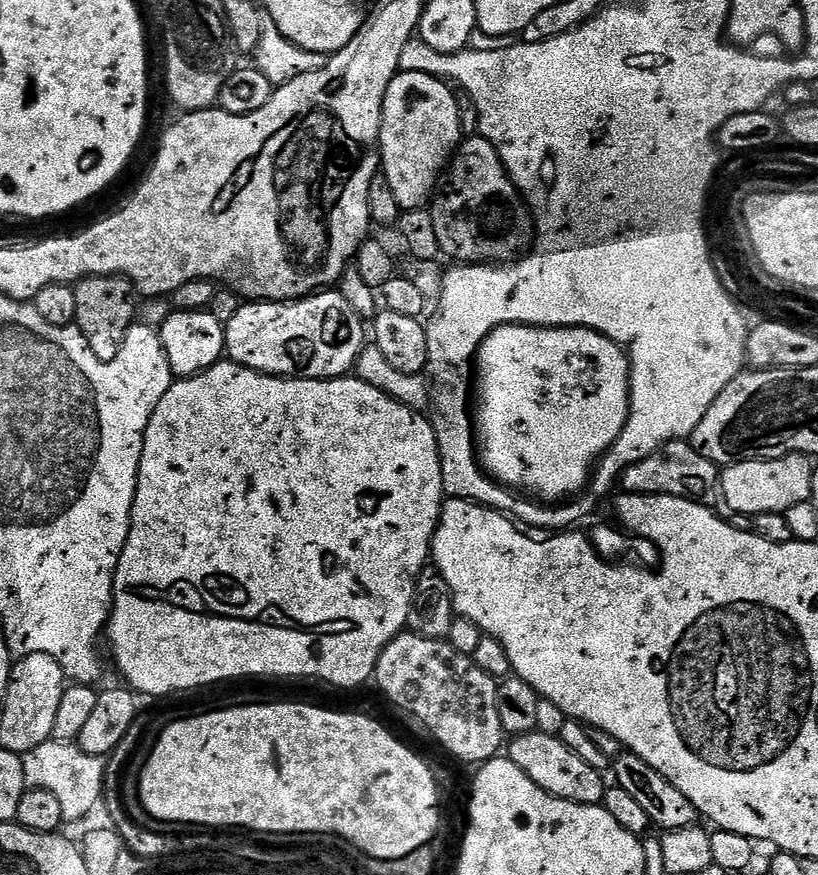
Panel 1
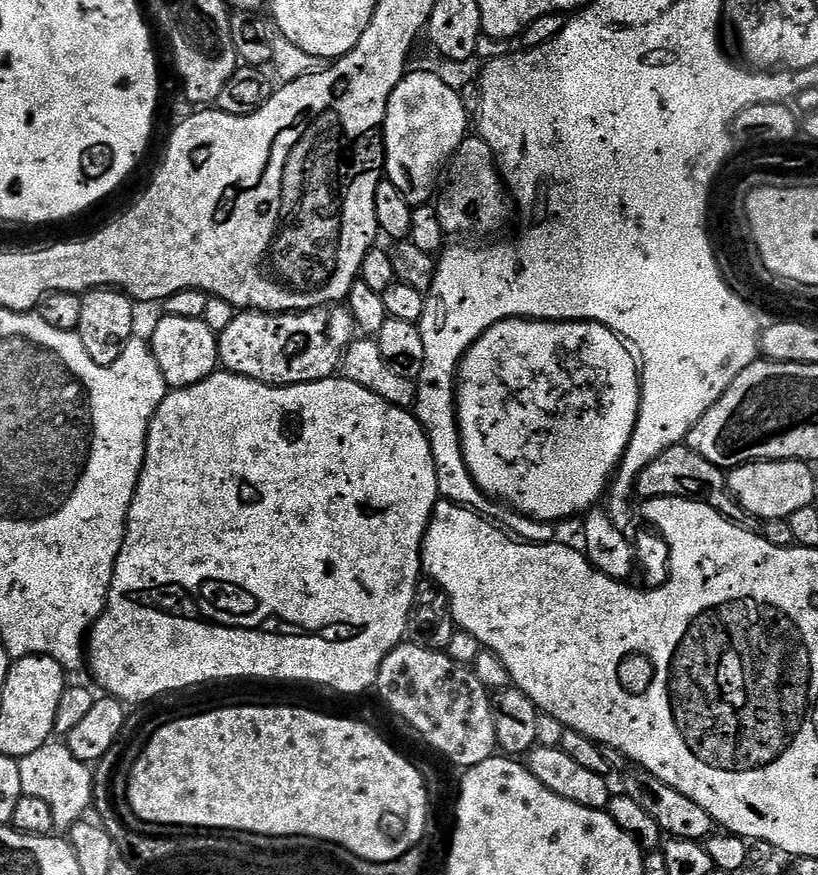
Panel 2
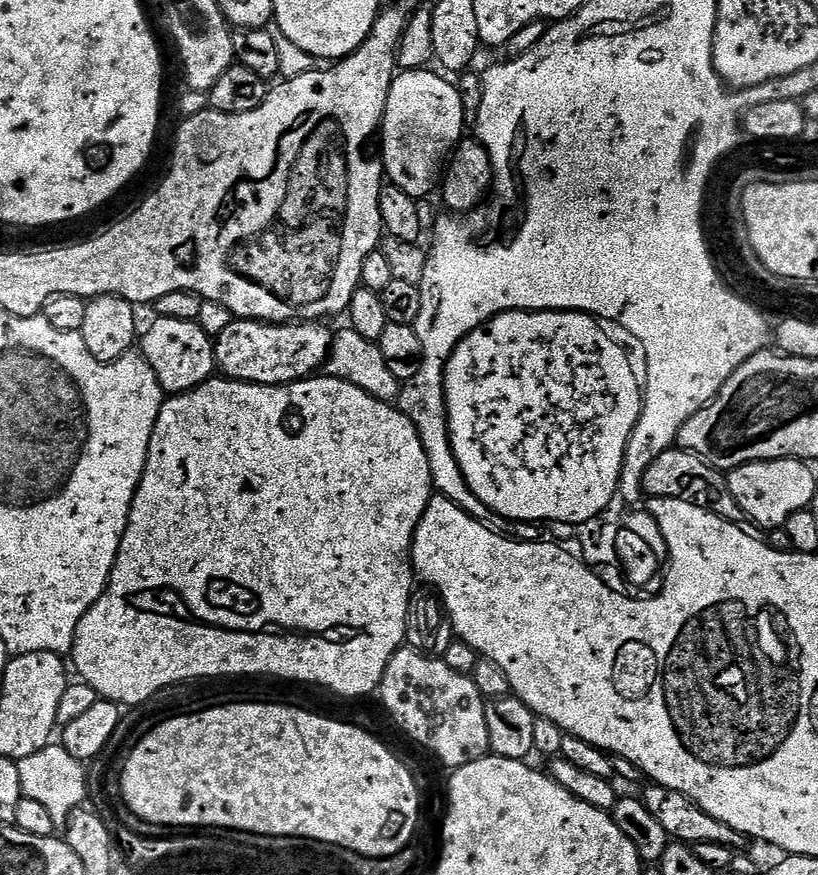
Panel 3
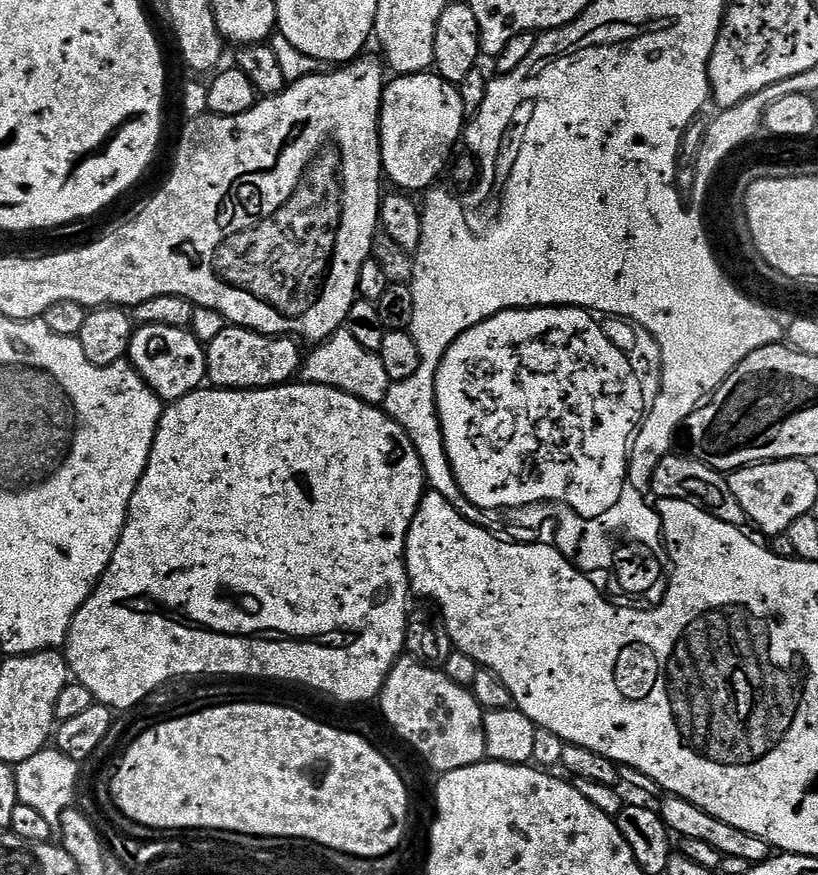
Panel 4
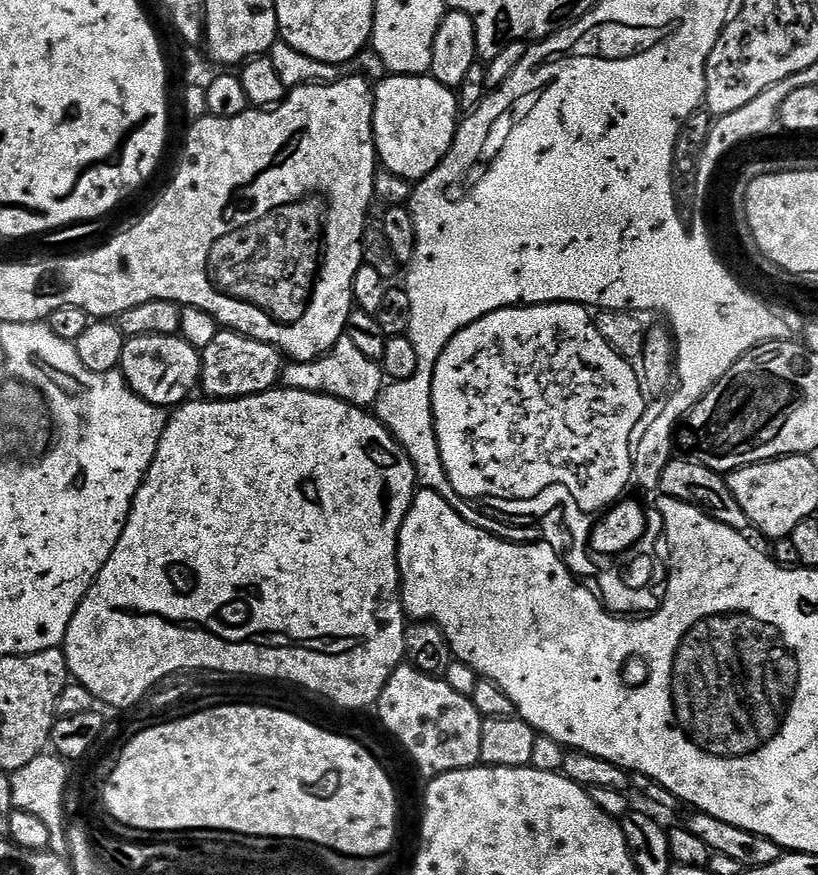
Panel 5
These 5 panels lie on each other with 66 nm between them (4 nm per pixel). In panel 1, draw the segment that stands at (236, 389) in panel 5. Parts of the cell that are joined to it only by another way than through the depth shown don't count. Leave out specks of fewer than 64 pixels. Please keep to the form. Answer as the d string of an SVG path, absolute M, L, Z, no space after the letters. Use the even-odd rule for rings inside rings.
M321 290L301 300L266 300L241 303L238 314L224 326L224 350L233 364L241 364L267 376L298 380L338 380L355 369L356 360L364 353L366 321L346 302L338 290Z

